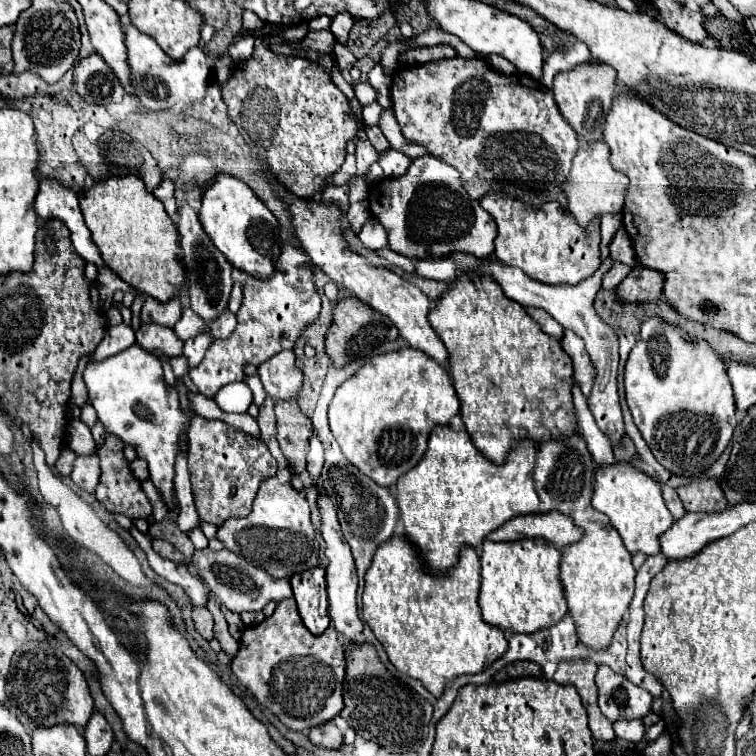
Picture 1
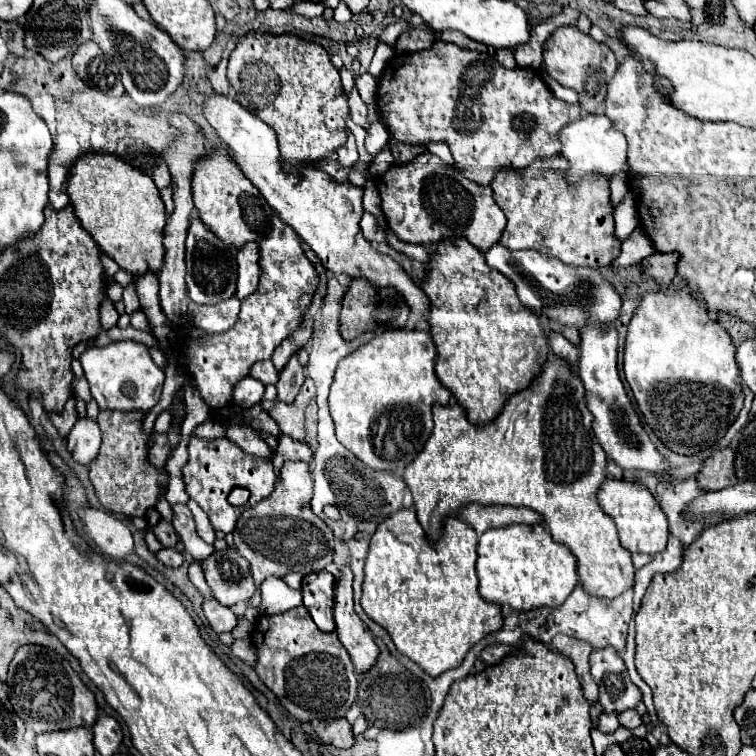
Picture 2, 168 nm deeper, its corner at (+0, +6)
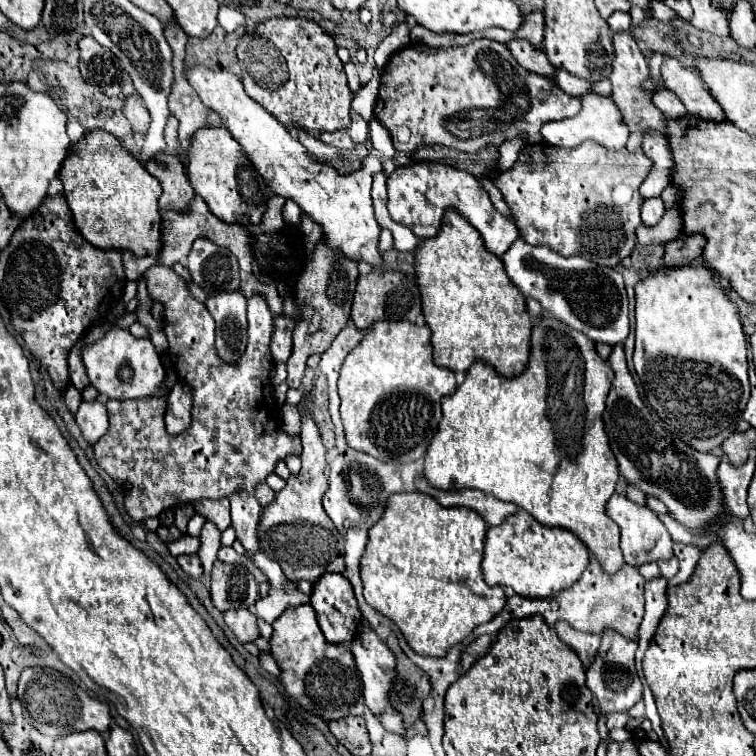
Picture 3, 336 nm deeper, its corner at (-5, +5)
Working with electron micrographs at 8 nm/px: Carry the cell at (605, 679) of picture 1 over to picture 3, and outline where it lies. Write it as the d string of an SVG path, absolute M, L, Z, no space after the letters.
M605 631L601 635L601 647L597 651L597 657L595 657L593 665L587 669L587 687L599 699L599 709L601 709L599 733L601 733L601 739L607 737L605 735L607 713L629 711L637 701L643 699L643 685L641 685L641 679L635 671L635 651L637 651L637 643L623 639L621 635L613 633L613 631Z

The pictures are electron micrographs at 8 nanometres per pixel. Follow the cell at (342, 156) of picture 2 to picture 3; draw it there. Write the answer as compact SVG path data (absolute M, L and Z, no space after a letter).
M351 111L351 123L349 123L349 135L355 141L355 145L361 145L367 141L369 135L369 123L361 119L355 111Z

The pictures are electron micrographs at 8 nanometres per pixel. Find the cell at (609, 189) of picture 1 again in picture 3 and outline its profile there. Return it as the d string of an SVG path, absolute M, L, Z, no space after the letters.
M587 93L583 97L583 109L581 113L577 113L571 119L561 119L561 121L549 121L543 125L541 129L543 139L549 145L555 147L565 147L565 149L573 149L577 145L581 145L583 141L595 141L599 145L603 145L607 151L621 151L629 139L629 129L619 113L619 109L615 107L615 103L611 101L611 97L601 97L595 93Z

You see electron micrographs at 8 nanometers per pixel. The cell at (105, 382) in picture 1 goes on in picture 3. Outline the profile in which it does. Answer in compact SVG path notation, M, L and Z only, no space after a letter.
M111 327L103 339L85 347L81 357L91 385L107 399L127 401L153 397L165 379L165 369L153 343L149 339L135 339L127 329Z

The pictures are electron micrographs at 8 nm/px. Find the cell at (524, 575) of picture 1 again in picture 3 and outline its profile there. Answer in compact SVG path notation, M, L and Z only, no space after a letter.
M523 509L509 515L501 527L487 529L481 569L489 587L511 587L521 597L531 599L555 597L555 593L569 589L587 565L589 551L571 531L545 527Z

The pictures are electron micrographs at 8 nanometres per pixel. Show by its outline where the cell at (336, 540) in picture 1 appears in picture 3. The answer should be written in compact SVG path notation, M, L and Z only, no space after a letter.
M359 625L351 641L351 653L363 677L367 707L379 715L387 707L387 695L395 677L395 655L369 625Z

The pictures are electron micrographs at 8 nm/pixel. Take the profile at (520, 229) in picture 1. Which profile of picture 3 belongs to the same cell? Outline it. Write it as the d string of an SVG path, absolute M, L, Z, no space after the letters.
M585 141L575 149L559 149L551 145L527 145L519 153L517 163L495 179L495 187L503 193L503 199L507 201L513 213L521 239L525 239L529 245L547 245L553 251L561 253L563 257L581 255L591 263L615 267L625 257L629 257L637 245L635 229L641 225L641 203L643 203L639 195L639 185L647 177L649 169L651 161L643 155L641 147L633 153L626 148L617 153L613 151L603 153L603 147L601 145L597 147L597 143L591 141L589 143Z

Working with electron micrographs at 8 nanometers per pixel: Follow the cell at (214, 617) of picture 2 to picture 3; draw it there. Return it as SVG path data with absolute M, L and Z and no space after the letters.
M239 609L235 613L225 613L225 625L235 633L239 641L253 641L259 631L255 625L255 615L249 613L247 609Z

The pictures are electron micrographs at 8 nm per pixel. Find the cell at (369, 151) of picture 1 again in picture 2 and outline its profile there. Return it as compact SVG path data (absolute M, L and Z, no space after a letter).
M352 88L348 92L348 104L350 104L350 118L352 118L352 122L360 124L362 128L368 130L370 124L366 122L366 104L362 102L362 98L360 98L360 94L358 94L356 88Z

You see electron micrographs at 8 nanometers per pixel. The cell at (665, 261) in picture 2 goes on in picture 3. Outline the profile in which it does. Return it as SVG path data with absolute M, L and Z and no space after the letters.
M681 233L675 241L671 241L669 245L665 245L665 267L683 267L683 265L691 265L693 259L697 259L703 251L705 239L699 235L685 235Z

